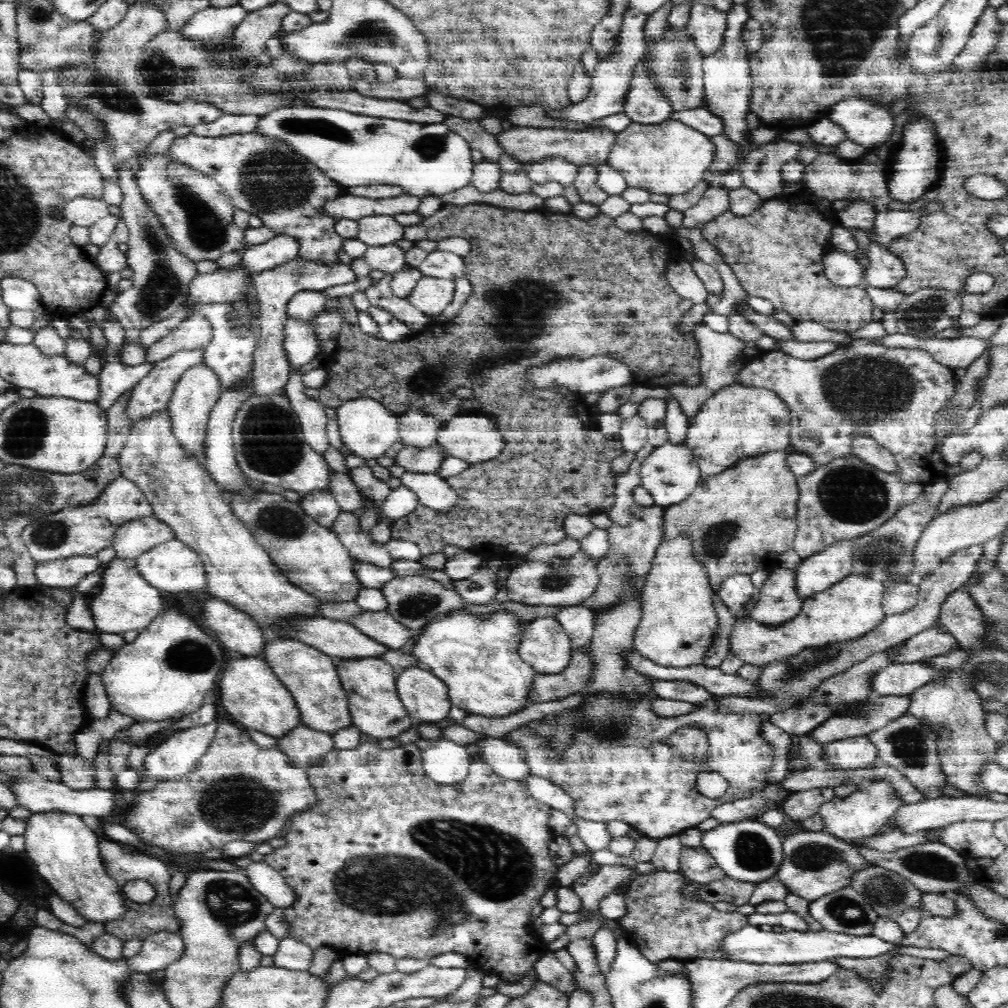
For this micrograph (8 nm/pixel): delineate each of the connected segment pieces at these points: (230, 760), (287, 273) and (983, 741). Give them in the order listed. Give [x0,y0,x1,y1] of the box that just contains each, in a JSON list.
[[124,722,316,854],[251,255,357,395],[910,669,1001,798]]

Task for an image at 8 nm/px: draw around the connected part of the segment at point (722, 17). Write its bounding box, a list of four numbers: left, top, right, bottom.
[685,2,727,56]

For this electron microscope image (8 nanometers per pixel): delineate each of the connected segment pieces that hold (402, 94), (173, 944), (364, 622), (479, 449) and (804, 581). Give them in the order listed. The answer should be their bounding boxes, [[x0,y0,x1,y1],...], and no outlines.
[[353,77,431,101],[126,932,184,973],[350,611,419,649],[434,414,504,463],[795,537,859,600]]

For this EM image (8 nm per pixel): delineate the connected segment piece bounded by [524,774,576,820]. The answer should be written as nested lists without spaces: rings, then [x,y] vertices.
[[[530,775],[524,780],[530,795],[540,802],[549,804],[552,809],[564,812],[571,820],[576,818],[575,801],[561,786],[547,778]]]

